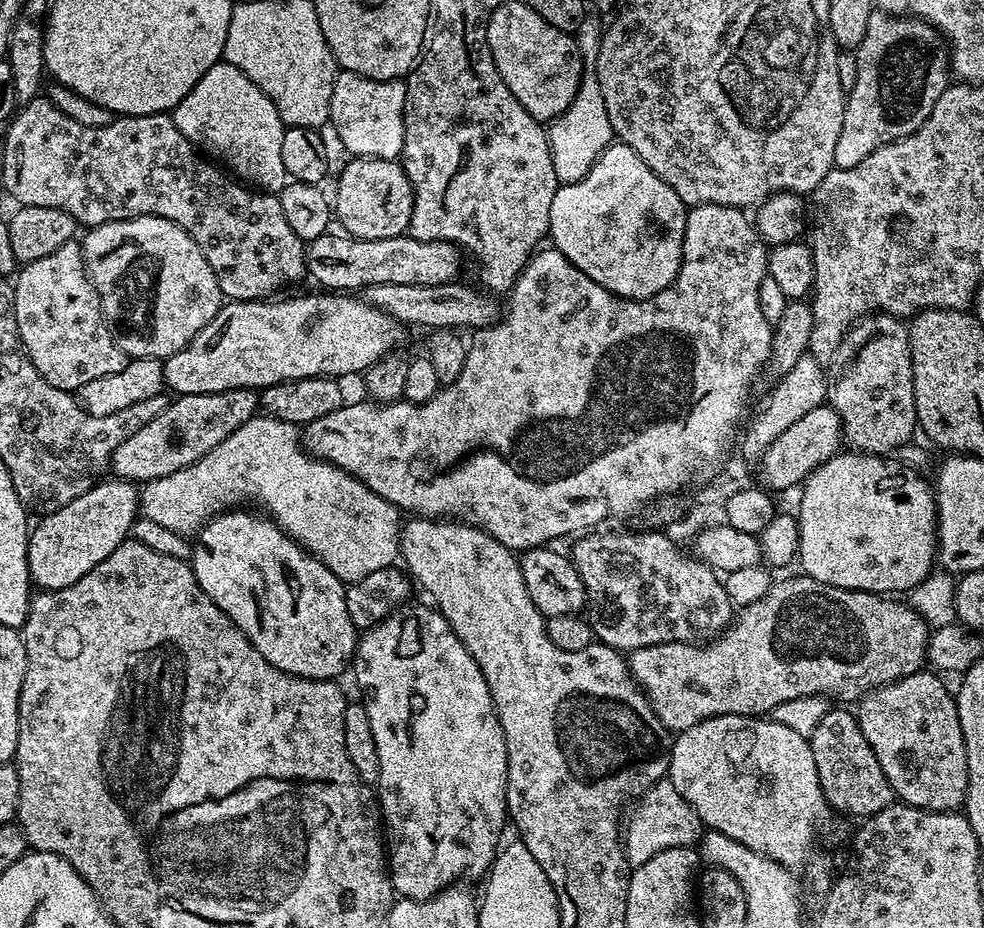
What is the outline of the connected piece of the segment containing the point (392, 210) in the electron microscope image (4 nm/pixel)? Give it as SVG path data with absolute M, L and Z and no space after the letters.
M373 156L349 159L349 164L336 180L334 216L345 233L355 240L377 240L403 236L412 217L412 187L404 167L396 160L383 160Z

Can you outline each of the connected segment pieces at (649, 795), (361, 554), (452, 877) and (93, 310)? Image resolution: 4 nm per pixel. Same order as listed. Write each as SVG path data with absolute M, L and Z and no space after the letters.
M667 778L660 780L643 796L631 805L632 813L627 813L626 823L622 828L624 852L632 868L642 866L654 858L654 854L662 854L662 850L671 848L691 848L702 835L702 825L698 814L674 790L674 782Z
M257 414L242 426L238 426L238 430L234 430L225 440L218 442L218 446L214 446L214 450L210 450L202 458L198 458L198 462L194 462L190 466L186 466L182 470L178 470L174 474L169 476L163 476L157 480L147 481L143 485L142 491L138 496L138 508L143 516L150 518L150 522L158 522L161 526L166 526L169 530L181 534L199 533L200 529L212 519L213 516L227 512L229 510L239 509L241 506L252 506L248 504L260 503L265 508L263 511L267 513L271 519L275 520L276 525L287 536L291 536L301 548L317 556L319 560L324 563L335 574L337 578L344 581L345 585L358 582L362 578L366 578L366 574L374 574L374 570L382 570L383 568L391 568L397 563L398 557L401 555L400 550L400 533L402 531L402 517L401 509L395 508L390 502L386 502L386 498L382 498L378 494L374 494L374 490L370 490L362 483L358 478L354 478L350 474L346 474L338 466L328 463L326 460L318 460L315 456L309 454L296 441L296 432L298 432L297 425L287 424L281 420L275 420L273 416L265 416L263 414Z
M432 606L412 607L401 607L398 614L381 620L359 637L354 668L356 664L356 680L364 691L362 703L366 714L370 714L370 730L374 730L374 742L378 746L378 766L380 767L378 803L382 813L382 824L386 829L386 859L388 871L392 877L392 891L410 900L431 900L433 896L441 895L449 886L455 885L452 884L455 880L460 880L463 876L481 875L480 877L483 877L491 869L492 861L495 860L496 853L502 844L500 831L504 828L504 820L506 824L509 819L508 755L502 726L498 722L498 714L490 694L490 686L478 662L474 662L474 658L466 650L458 634L454 634L454 630L439 610Z
M79 243L63 244L54 254L23 265L15 273L14 287L14 306L24 351L50 386L75 393L86 382L94 382L94 378L106 374L118 374L118 370L126 367L129 357L116 345L100 310L100 299L84 267Z

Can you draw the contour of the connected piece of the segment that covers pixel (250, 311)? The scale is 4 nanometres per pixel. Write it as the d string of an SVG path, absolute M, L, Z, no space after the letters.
M320 294L324 296L292 296L289 300L270 300L274 298L261 298L258 300L238 300L228 302L223 305L209 324L203 328L197 336L190 341L185 348L178 350L174 355L167 357L163 361L164 382L169 389L176 391L177 397L197 396L207 392L228 392L231 388L250 388L253 390L263 390L272 384L277 384L283 380L301 380L311 376L330 376L333 378L345 378L355 374L363 374L374 362L381 360L381 357L389 355L392 348L400 340L400 329L402 324L390 314L383 312L381 308L375 308L373 304L356 294Z

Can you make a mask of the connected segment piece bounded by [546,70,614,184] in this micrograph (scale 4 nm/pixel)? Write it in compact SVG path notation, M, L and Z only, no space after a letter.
M585 71L580 83L580 93L574 98L574 102L570 102L570 106L560 117L547 125L546 131L557 181L560 184L578 182L614 140L610 114L606 114L602 86L598 86L595 71Z

